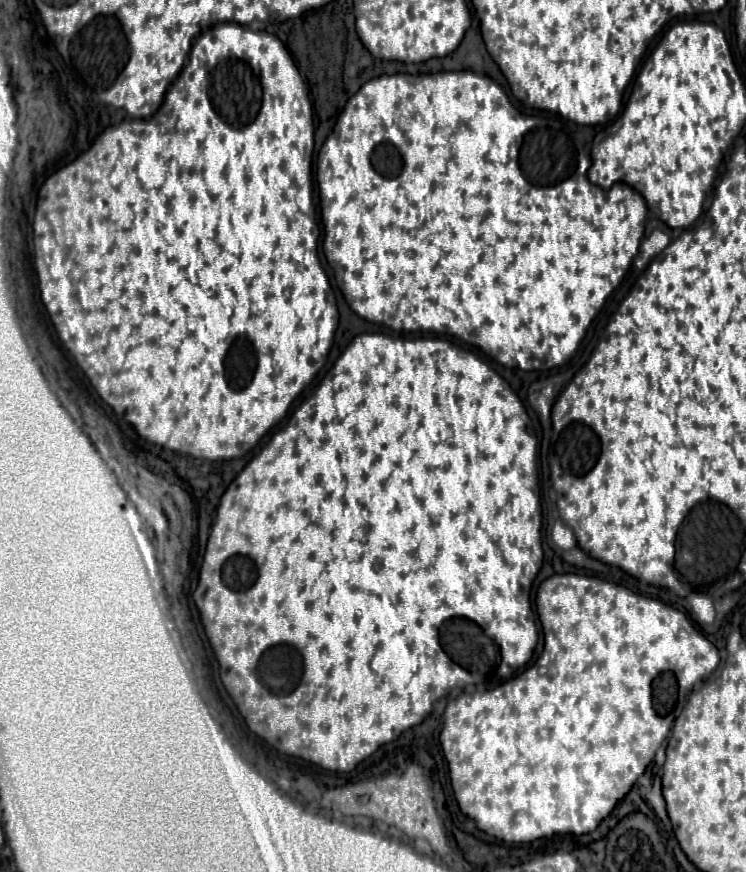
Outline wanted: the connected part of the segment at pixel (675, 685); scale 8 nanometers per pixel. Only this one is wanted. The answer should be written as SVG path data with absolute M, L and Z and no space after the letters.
M554 574L546 578L540 584L538 594L536 594L536 610L540 624L542 624L542 632L544 632L544 652L538 656L538 660L533 663L532 667L524 669L516 678L510 678L492 690L460 694L458 698L452 698L446 706L444 728L440 734L440 744L448 760L450 782L452 782L454 796L458 800L460 810L468 818L472 818L480 830L506 842L532 842L542 836L552 836L558 832L560 834L592 832L600 824L600 820L604 820L612 812L616 802L622 796L626 796L628 790L634 786L634 782L644 774L656 750L666 740L674 720L680 716L686 704L688 690L694 688L694 684L702 680L704 676L710 676L720 664L720 654L716 646L700 634L700 630L688 620L684 612L660 600L640 596L620 584L606 582L594 576Z

